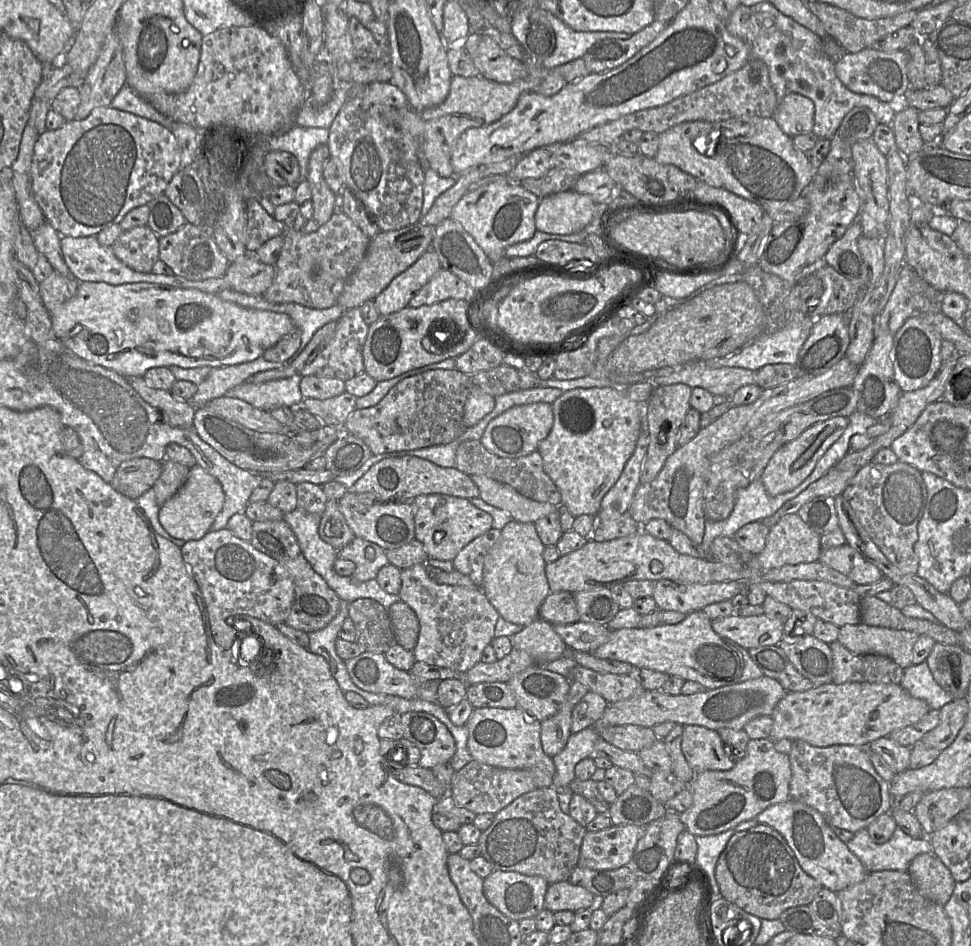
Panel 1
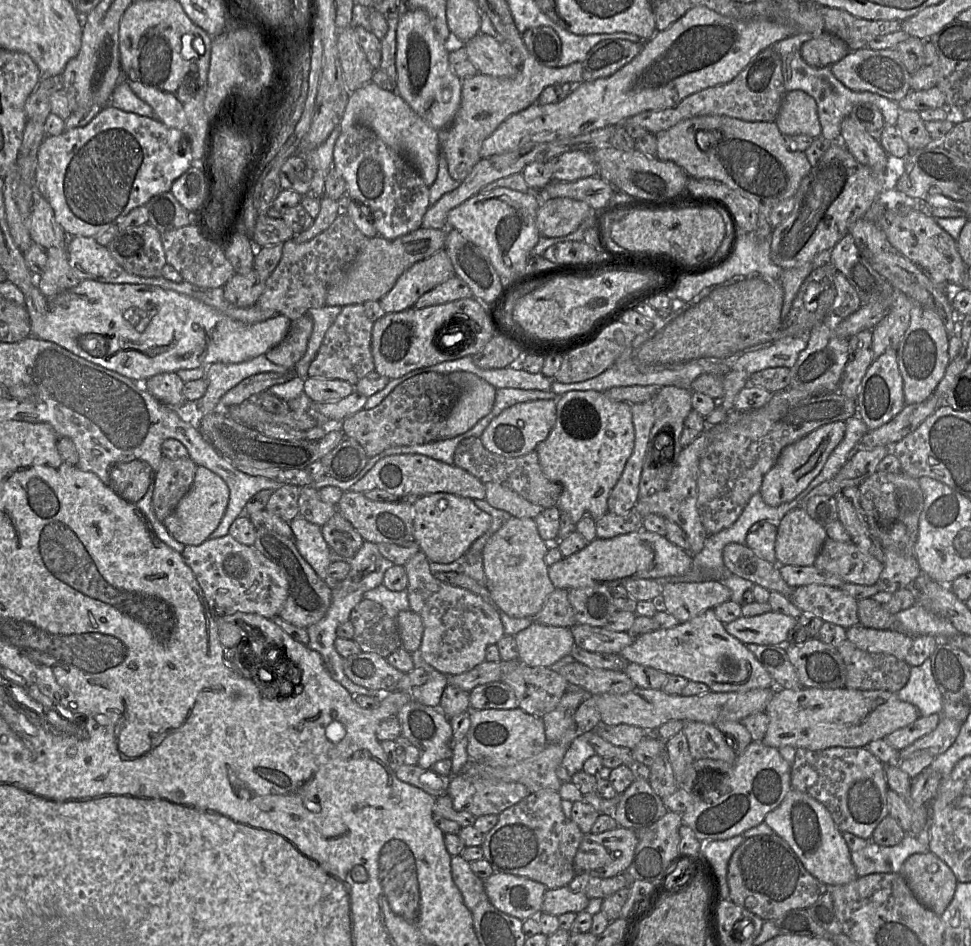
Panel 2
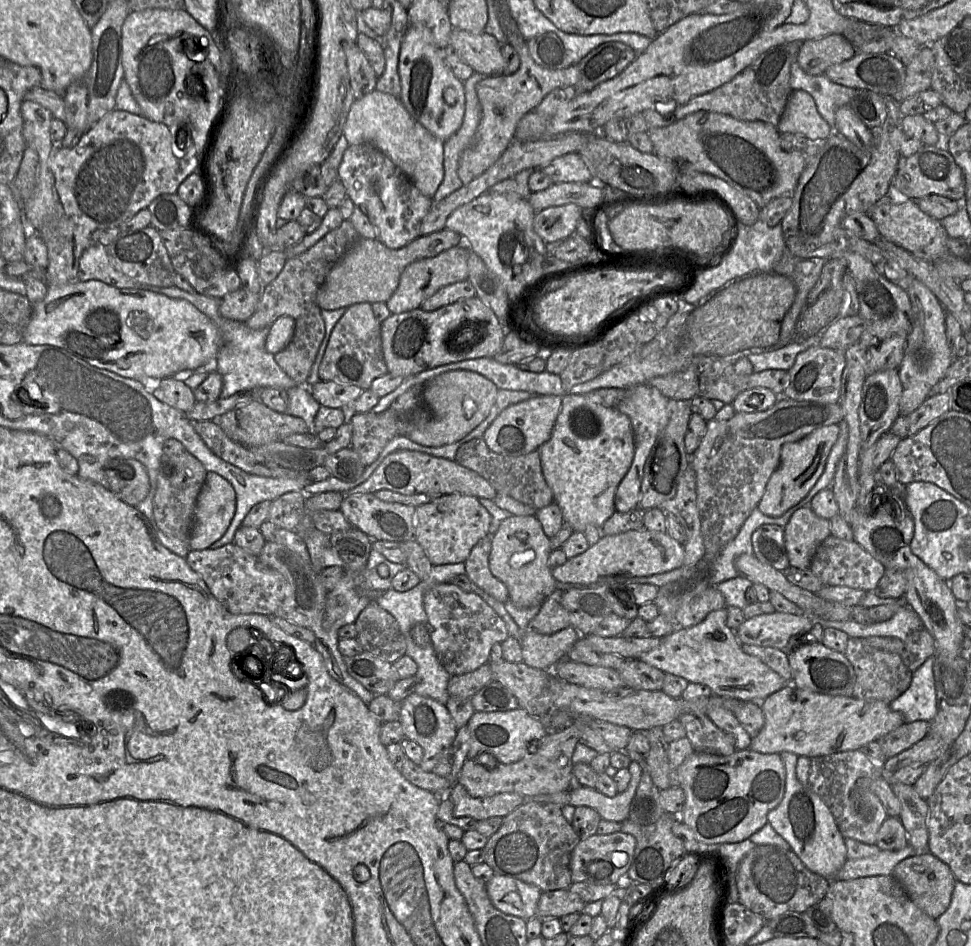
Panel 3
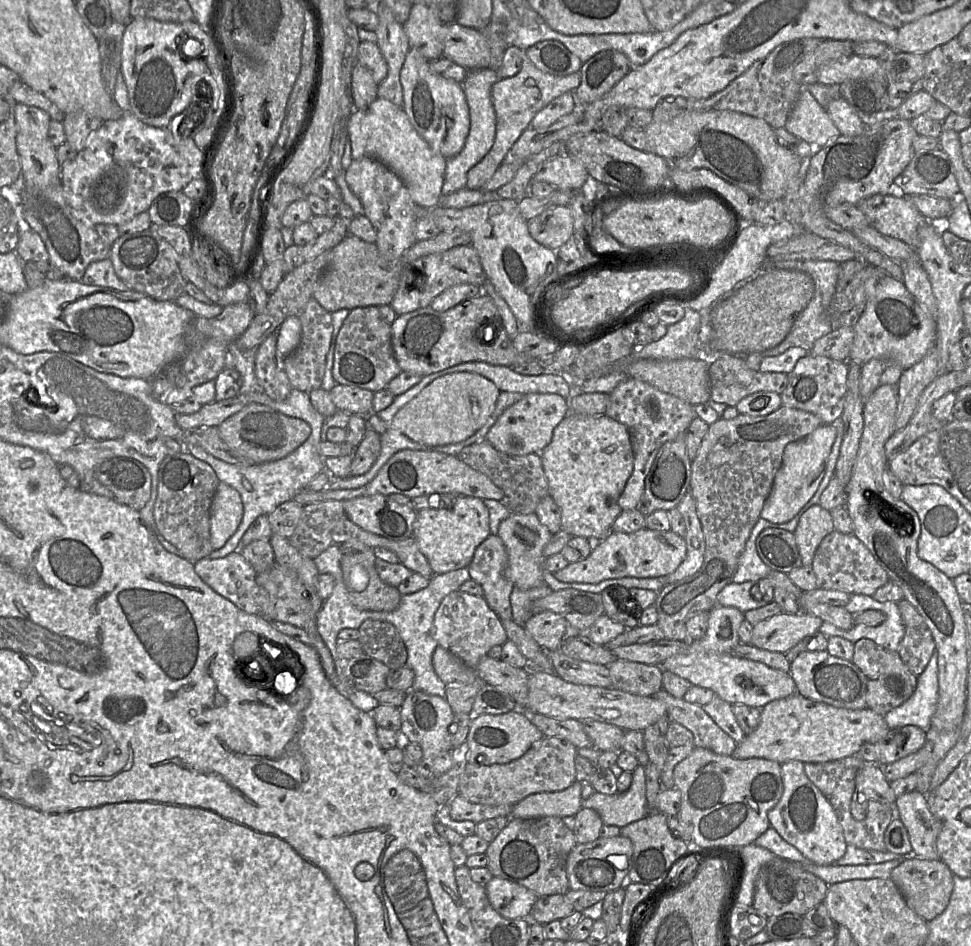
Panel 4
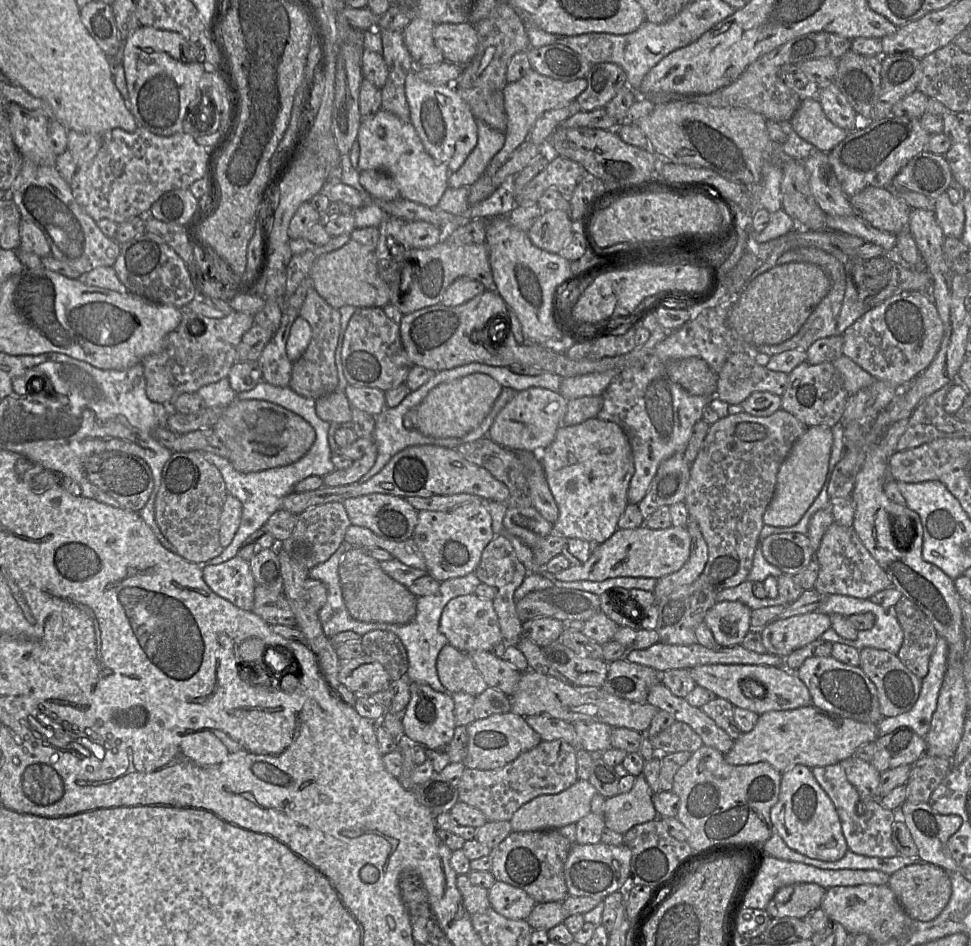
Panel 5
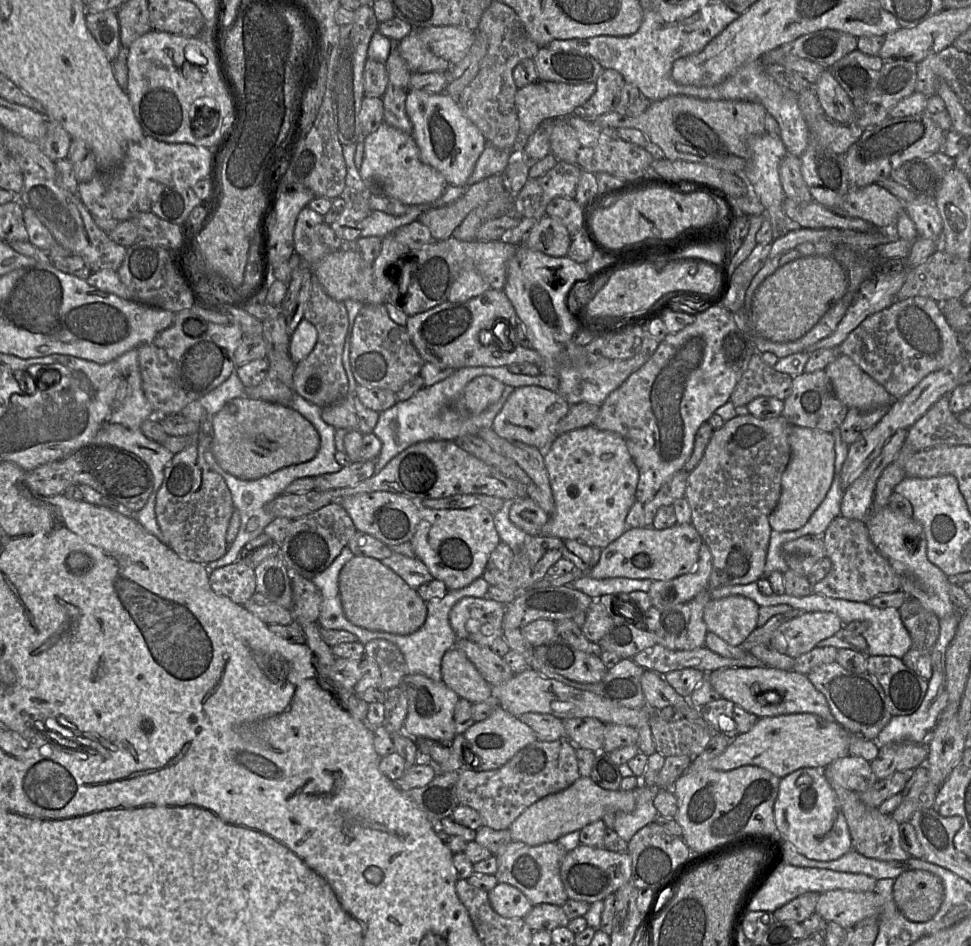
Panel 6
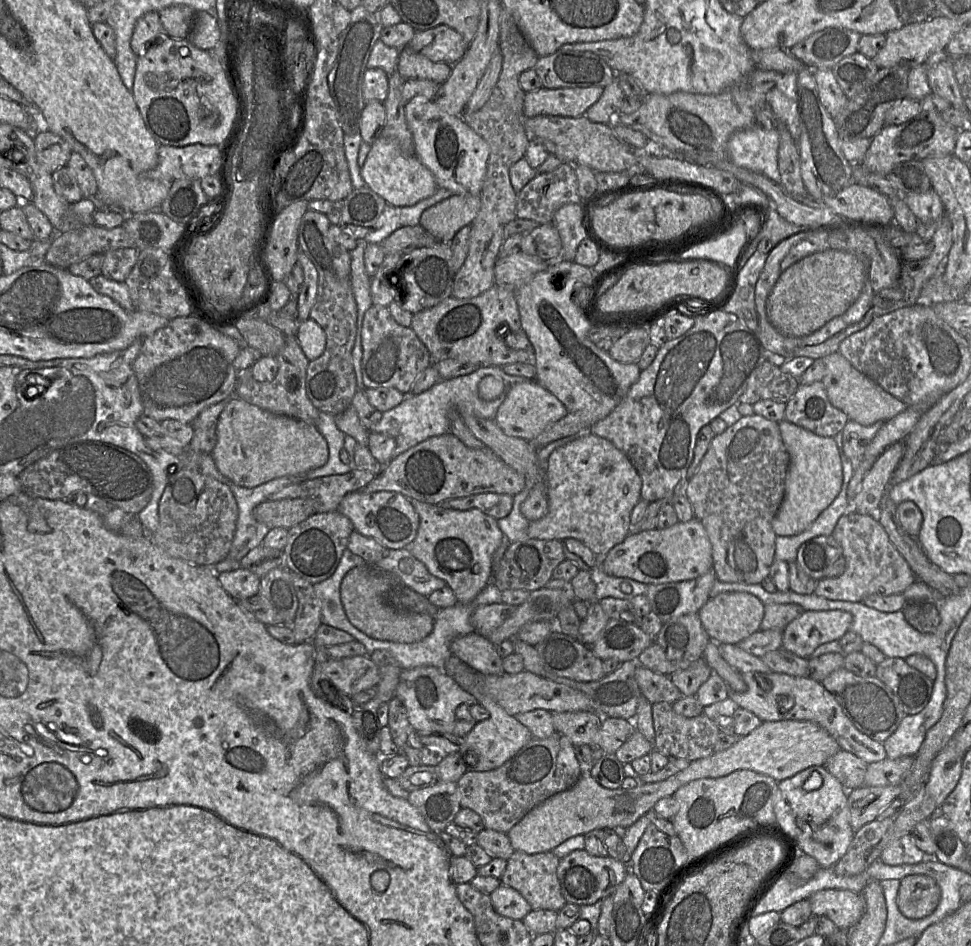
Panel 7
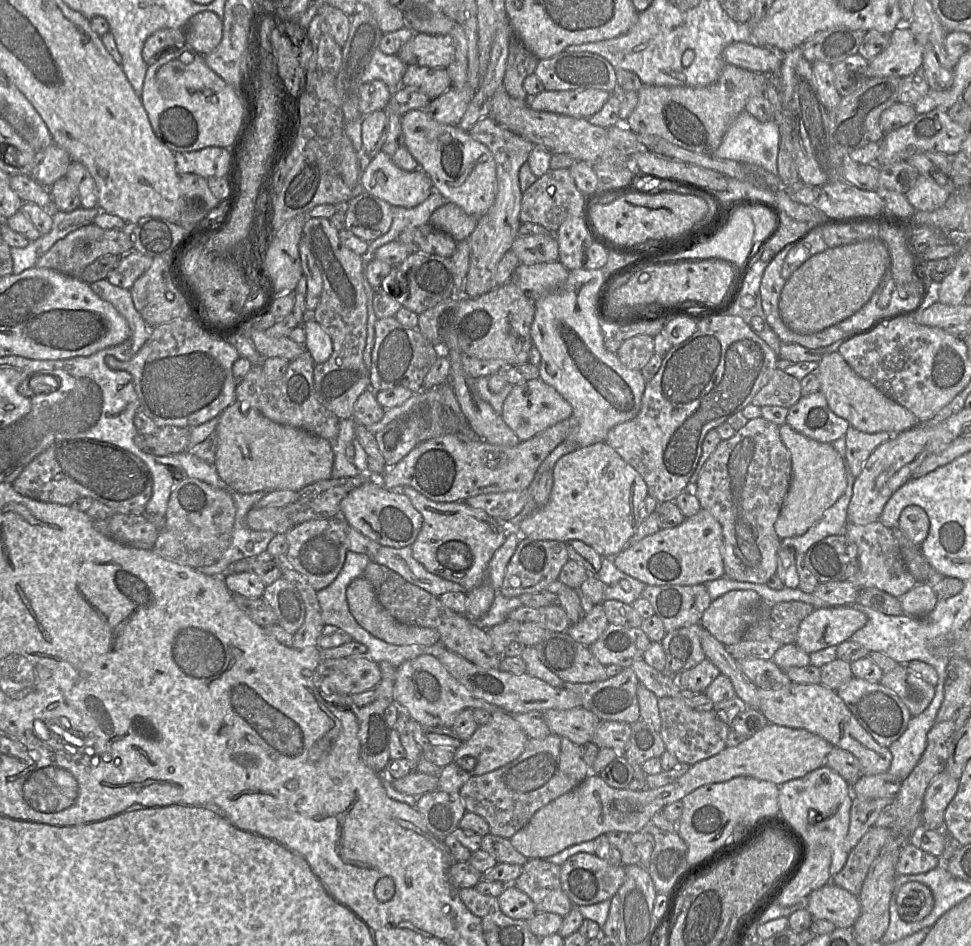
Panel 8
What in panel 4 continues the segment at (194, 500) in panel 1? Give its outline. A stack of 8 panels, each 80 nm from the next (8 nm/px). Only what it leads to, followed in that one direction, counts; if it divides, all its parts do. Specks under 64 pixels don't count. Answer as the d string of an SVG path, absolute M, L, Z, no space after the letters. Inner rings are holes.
M219 482L210 507L210 541L214 550L223 547L235 533L243 517L240 494Z

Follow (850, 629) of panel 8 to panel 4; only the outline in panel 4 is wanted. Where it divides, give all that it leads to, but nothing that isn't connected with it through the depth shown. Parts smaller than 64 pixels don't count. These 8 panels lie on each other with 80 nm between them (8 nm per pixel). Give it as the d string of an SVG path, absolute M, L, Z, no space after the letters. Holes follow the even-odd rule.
M781 612L753 625L751 645L786 653L804 638L817 633L823 620L809 613Z

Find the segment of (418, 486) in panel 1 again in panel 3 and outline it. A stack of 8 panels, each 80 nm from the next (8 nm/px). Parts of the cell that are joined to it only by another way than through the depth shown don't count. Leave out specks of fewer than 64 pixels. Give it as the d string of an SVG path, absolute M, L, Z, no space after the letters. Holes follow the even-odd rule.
M409 450L389 454L365 482L342 494L344 498L346 495L376 493L380 490L391 490L403 495L458 493L490 500L493 500L497 494L486 479L473 470L459 465L455 460Z

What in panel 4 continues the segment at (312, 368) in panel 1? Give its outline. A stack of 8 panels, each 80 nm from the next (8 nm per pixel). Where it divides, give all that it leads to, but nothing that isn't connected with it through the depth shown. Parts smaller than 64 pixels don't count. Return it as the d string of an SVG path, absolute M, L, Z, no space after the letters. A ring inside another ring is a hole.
M366 306L350 310L336 338L332 377L336 383L359 387L372 392L386 389L388 383L402 372L392 347L391 324L384 320L379 307Z

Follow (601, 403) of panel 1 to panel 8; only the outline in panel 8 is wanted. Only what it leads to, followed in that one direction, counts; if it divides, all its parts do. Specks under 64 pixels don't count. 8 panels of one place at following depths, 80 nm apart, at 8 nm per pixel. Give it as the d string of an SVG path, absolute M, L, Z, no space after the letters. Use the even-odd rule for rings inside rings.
M608 444L576 448L556 462L548 502L522 519L517 532L531 540L580 540L603 558L613 558L629 546L642 521L639 508L647 496L648 487L642 476Z

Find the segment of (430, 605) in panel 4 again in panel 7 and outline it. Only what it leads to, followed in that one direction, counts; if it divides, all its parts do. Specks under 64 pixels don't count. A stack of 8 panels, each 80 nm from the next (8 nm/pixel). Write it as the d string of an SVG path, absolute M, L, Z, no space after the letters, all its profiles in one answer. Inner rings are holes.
M490 581L485 588L477 595L471 604L462 604L458 602L454 606L439 608L435 618L432 632L414 643L398 643L387 641L383 646L377 646L376 650L385 650L389 652L399 663L402 670L413 669L422 666L433 666L442 671L448 658L452 655L450 650L451 642L458 636L474 632L474 626L471 624L471 615L477 606L483 606L494 603L502 603L501 592L494 582Z

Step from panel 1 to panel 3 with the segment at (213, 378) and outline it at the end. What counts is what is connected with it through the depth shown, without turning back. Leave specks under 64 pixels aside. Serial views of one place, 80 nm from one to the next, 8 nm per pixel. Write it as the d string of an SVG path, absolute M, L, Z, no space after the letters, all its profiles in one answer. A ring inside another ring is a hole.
M220 313L219 317L221 317L221 320L213 322L214 325L217 327L221 337L221 346L215 360L213 361L213 371L218 373L222 377L223 385L220 398L227 398L238 392L262 390L264 388L278 388L288 391L298 385L276 363L274 355L266 351L265 341L268 335L269 328L252 330L244 322L238 322L223 318Z

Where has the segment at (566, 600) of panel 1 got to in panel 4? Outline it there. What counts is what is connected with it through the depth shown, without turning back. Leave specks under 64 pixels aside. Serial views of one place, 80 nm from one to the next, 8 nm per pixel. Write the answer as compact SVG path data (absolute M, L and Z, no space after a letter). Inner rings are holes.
M552 611L535 613L524 624L529 636L544 650L550 651L561 647L566 626L566 619Z

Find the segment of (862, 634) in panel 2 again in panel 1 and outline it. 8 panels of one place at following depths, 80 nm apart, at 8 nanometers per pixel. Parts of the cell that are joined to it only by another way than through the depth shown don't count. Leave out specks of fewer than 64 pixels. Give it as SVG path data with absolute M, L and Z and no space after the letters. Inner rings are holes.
M862 622L839 628L837 640L854 654L874 654L891 658L903 669L912 665L912 650L918 634Z

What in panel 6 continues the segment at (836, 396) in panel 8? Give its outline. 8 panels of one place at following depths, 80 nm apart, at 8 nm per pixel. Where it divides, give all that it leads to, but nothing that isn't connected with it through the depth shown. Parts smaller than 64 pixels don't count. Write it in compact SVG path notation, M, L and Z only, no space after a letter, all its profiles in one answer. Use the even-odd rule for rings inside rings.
M839 355L824 369L837 398L848 408L871 410L890 406L894 398L850 357Z

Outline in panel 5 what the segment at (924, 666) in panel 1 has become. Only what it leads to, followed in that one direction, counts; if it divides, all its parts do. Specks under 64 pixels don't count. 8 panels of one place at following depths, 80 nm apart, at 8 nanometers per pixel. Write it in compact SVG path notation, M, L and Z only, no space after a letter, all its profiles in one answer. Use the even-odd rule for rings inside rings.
M938 636L932 652L928 674L922 679L919 697L906 713L894 717L883 717L878 724L878 736L884 736L900 728L909 728L925 738L929 732L933 714L937 708L938 697L947 668L947 641Z

